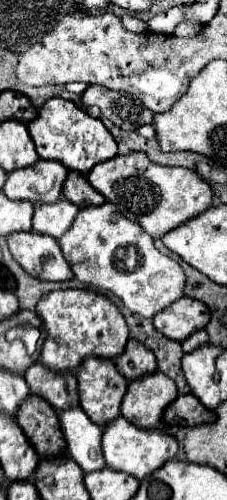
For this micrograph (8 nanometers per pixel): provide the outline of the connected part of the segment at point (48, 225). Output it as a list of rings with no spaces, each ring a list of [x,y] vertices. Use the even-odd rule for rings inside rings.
[[[59,198],[53,204],[37,202],[33,206],[33,230],[39,234],[49,234],[53,238],[61,238],[61,234],[65,234],[79,210],[79,206],[73,206],[73,202],[65,198]]]

